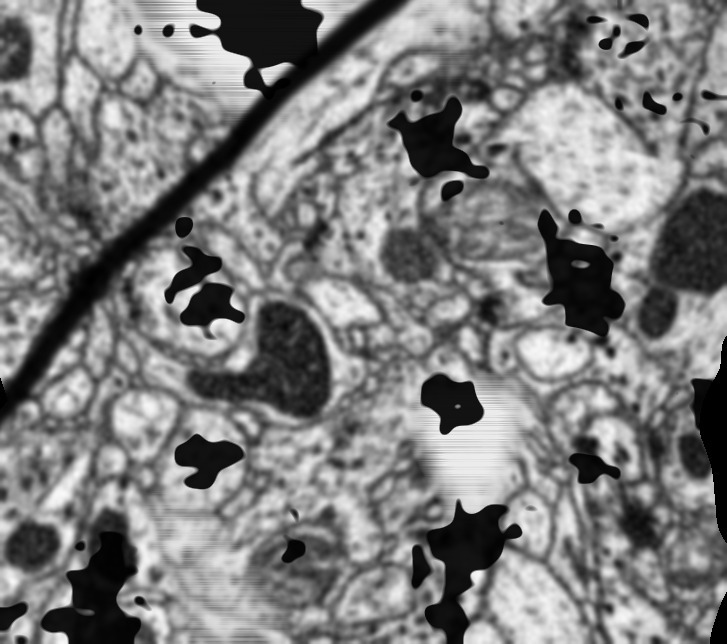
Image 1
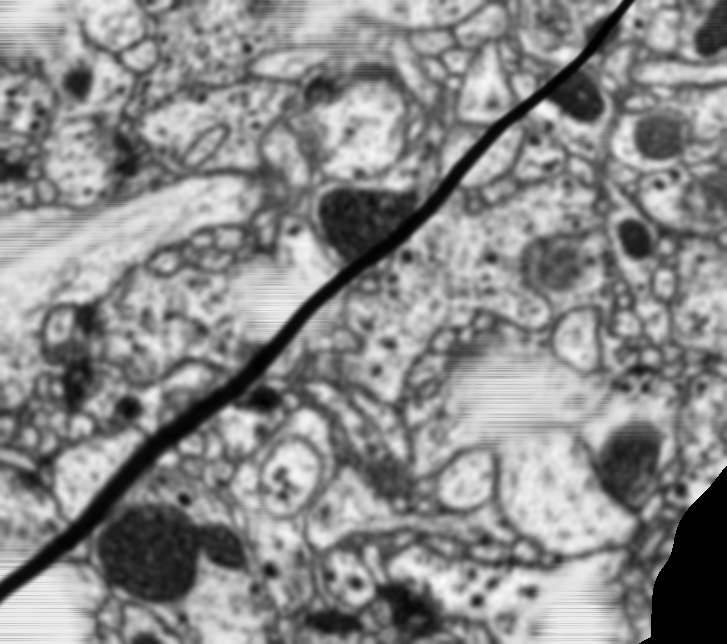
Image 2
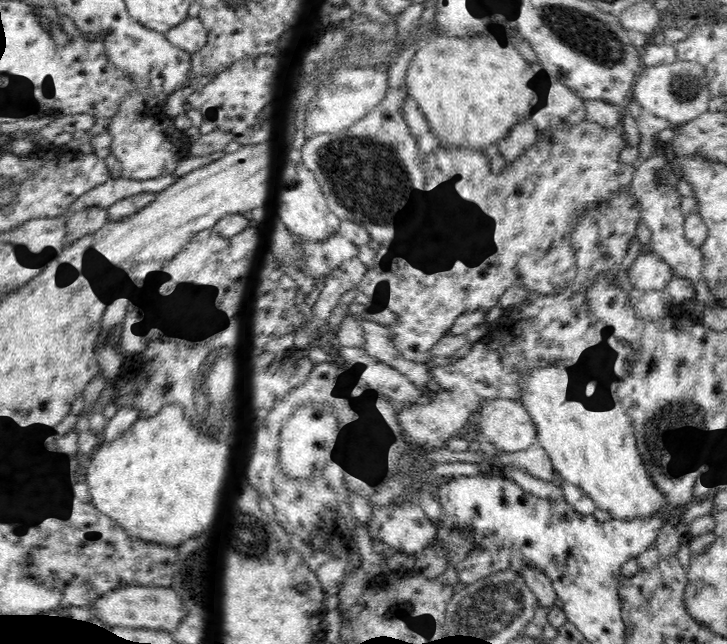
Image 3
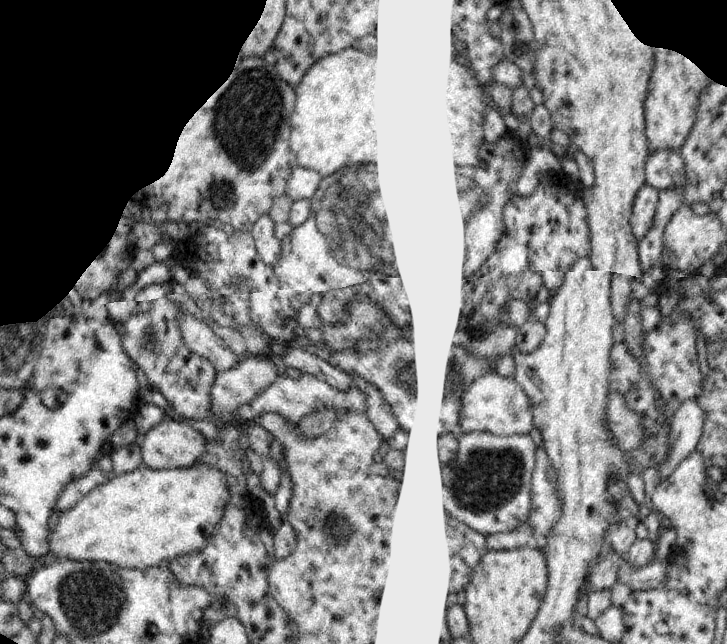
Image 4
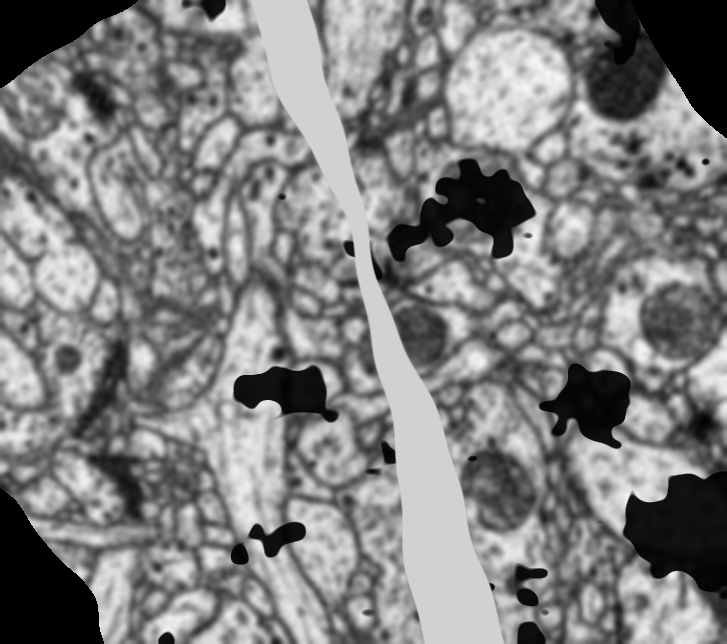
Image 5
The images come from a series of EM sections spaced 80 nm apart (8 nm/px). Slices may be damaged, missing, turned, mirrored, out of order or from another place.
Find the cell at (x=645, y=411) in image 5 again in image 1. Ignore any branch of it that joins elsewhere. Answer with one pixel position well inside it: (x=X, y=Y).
(x=528, y=525)

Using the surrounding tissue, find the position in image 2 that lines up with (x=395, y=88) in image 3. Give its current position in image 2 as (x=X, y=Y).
(x=415, y=160)

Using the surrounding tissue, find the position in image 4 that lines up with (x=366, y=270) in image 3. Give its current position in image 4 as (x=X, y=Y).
(x=378, y=431)

